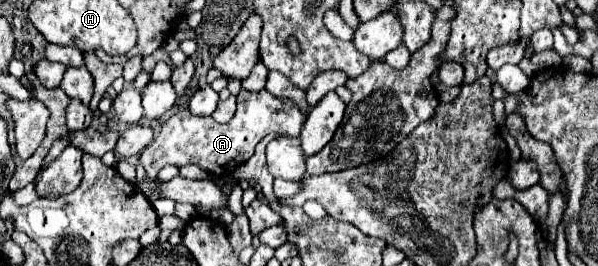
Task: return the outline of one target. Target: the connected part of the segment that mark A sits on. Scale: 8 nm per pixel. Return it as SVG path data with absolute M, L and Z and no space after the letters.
M243 89L243 93L237 95L237 111L229 123L217 123L213 117L199 117L189 109L179 109L163 123L161 133L141 151L139 163L145 167L149 179L157 179L157 173L167 165L183 167L191 163L211 173L211 177L227 177L237 169L237 165L243 165L253 155L255 145L265 135L281 133L299 137L303 123L305 115L293 101L275 97L267 89L261 89L259 93Z

